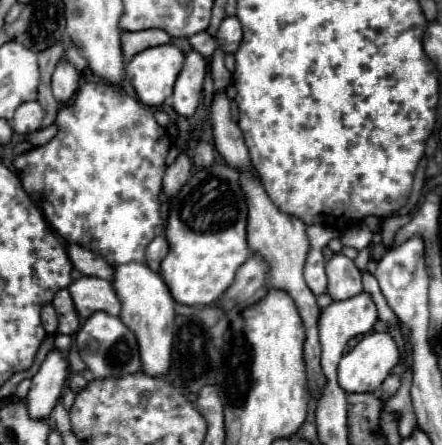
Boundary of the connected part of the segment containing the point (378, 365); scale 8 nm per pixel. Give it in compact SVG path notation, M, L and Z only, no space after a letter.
M371 333L363 337L349 353L345 353L339 361L339 385L347 393L365 393L365 391L375 391L381 387L385 377L391 373L391 369L399 361L399 349L389 333Z

